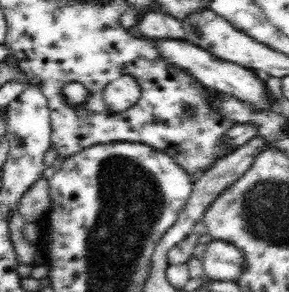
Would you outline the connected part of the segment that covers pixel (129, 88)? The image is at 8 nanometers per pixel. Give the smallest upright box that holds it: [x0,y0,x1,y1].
[103,75,141,115]

